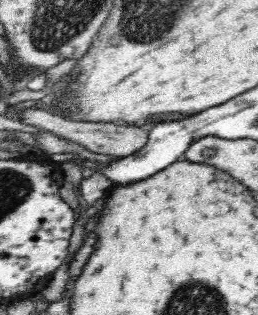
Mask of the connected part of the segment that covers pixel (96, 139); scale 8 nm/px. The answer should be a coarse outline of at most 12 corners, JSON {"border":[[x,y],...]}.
{"border":[[33,108],[21,121],[95,154],[120,159],[142,150],[149,129],[73,122]]}

